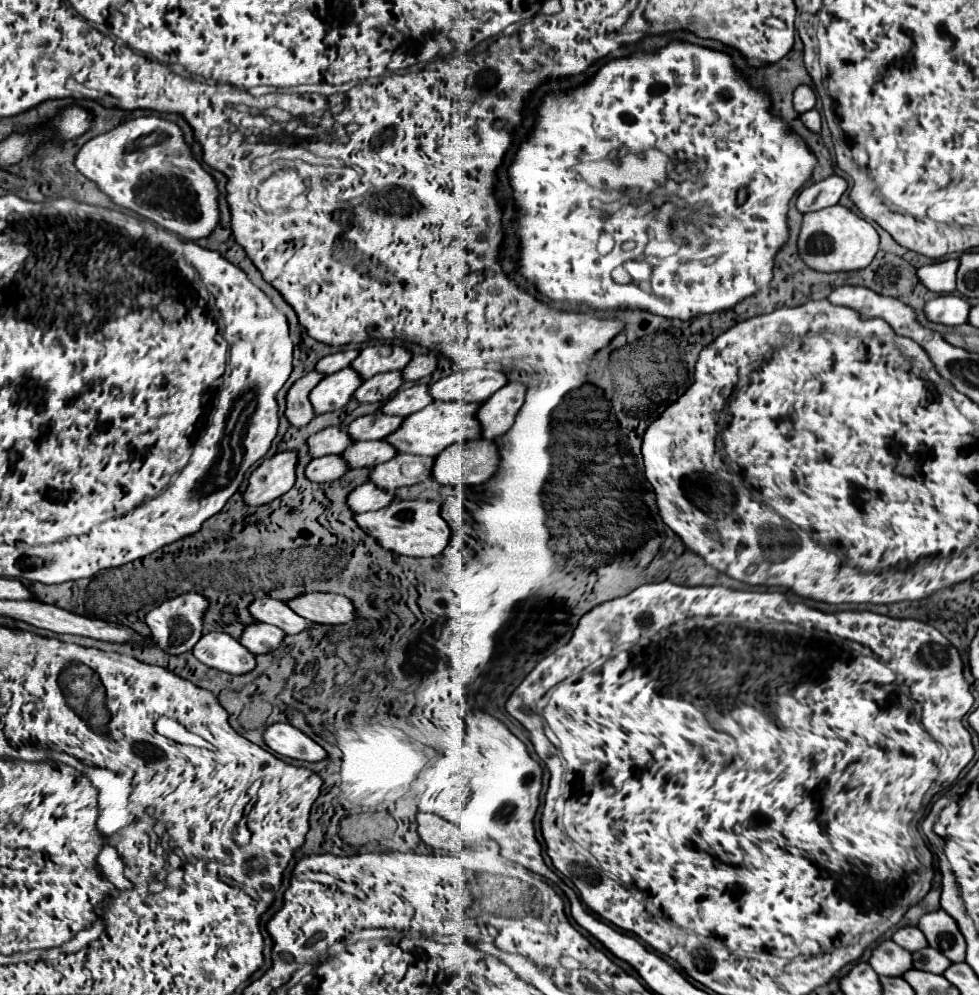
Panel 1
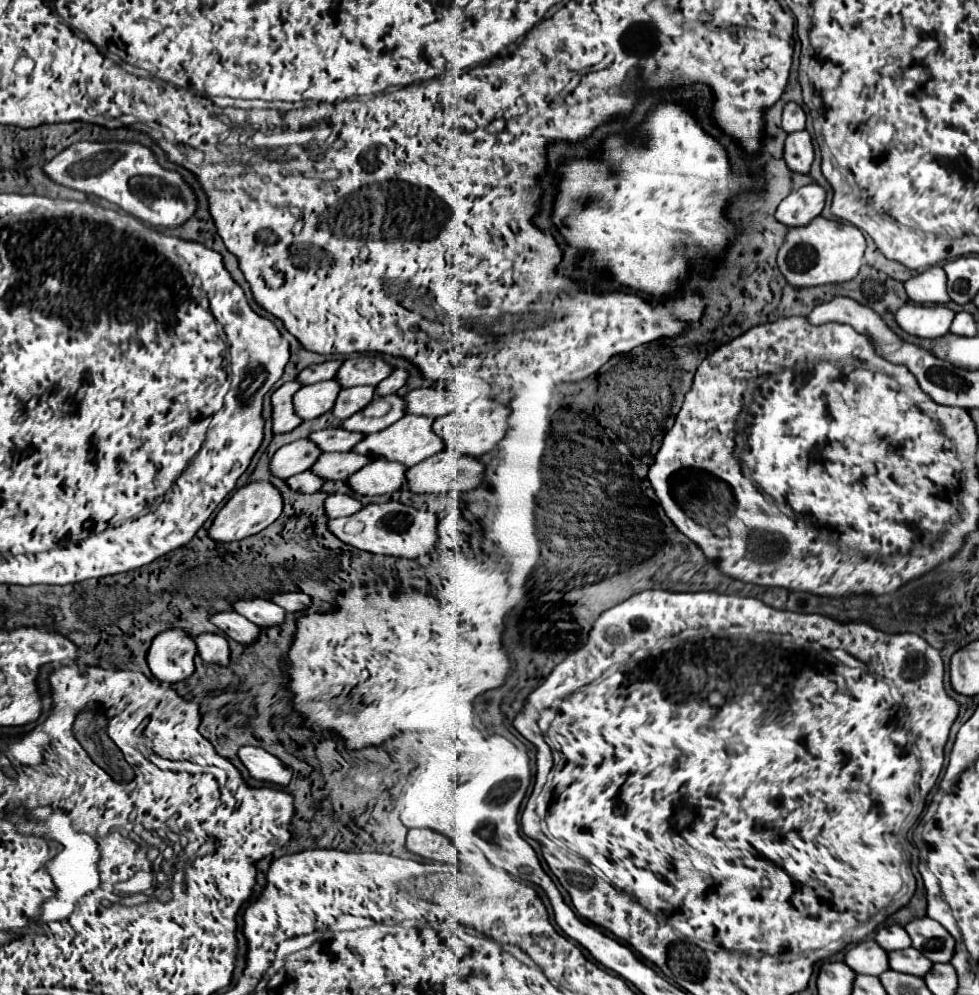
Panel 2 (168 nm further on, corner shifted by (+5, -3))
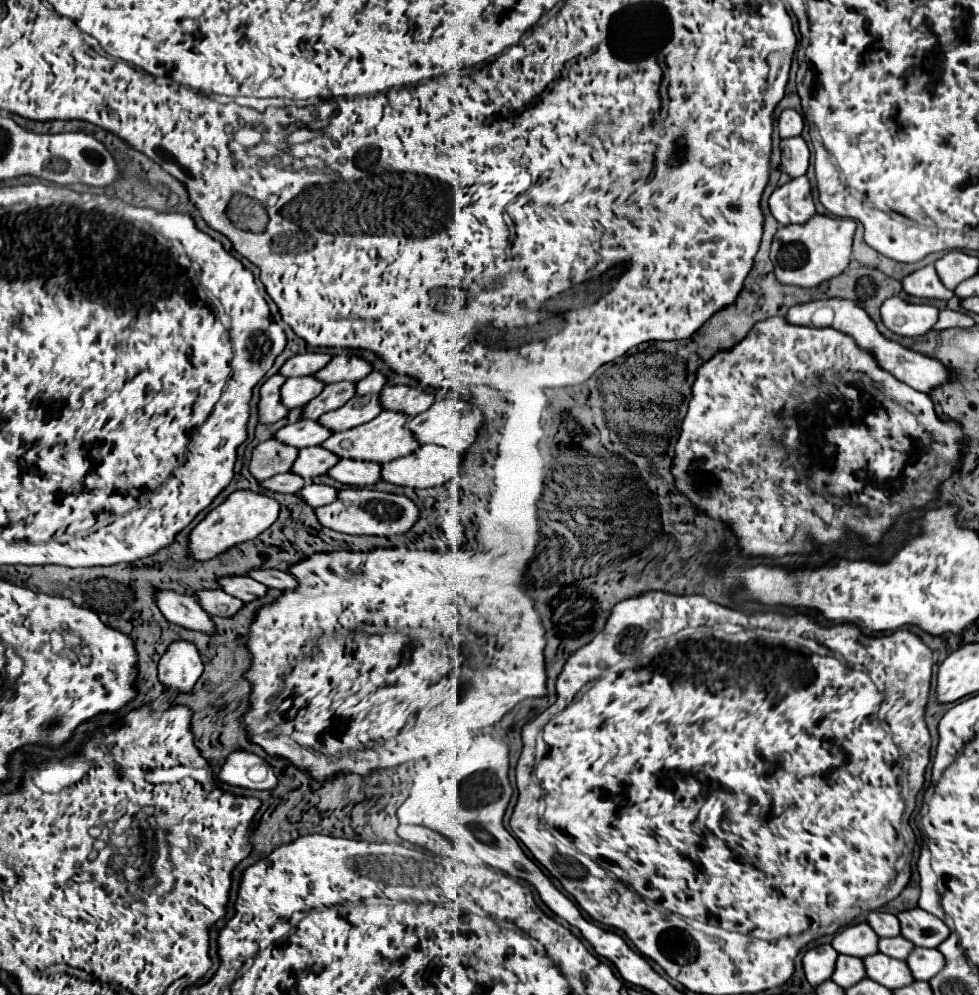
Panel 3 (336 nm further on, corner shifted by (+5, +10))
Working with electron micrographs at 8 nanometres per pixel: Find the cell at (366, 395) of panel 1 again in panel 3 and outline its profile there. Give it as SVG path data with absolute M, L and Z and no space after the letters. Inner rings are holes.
M349 380L327 384L325 390L315 400L311 400L311 404L303 406L303 416L305 418L311 418L311 420L319 420L321 414L345 406L357 394L355 392L355 386L357 384L353 384Z

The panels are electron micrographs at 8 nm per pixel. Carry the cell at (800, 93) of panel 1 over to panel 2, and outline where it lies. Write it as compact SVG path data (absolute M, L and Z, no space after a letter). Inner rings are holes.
M787 103L783 109L781 127L785 133L795 133L805 129L805 111L797 103Z

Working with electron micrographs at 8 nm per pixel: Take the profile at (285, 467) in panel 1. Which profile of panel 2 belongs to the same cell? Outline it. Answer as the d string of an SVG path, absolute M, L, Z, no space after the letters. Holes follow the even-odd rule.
M255 481L249 483L245 487L241 487L225 505L223 509L217 513L211 529L209 529L209 537L217 543L233 543L233 541L241 541L245 537L257 535L263 529L267 529L273 521L279 519L283 511L283 499L279 495L279 491L267 483L267 481Z

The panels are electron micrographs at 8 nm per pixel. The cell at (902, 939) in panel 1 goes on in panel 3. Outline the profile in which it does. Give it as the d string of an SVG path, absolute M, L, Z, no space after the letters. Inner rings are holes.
M871 912L867 916L867 924L877 932L877 936L885 938L885 936L899 936L901 934L901 926L895 914L889 912Z

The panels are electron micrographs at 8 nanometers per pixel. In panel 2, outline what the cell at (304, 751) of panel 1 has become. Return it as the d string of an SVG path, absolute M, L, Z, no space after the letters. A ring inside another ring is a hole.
M241 747L237 757L249 771L249 777L255 781L265 781L277 789L285 789L291 781L293 771L261 747Z

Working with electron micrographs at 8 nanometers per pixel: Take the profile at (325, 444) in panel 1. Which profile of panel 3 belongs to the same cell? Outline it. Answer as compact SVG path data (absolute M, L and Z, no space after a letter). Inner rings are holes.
M271 438L267 442L261 442L253 450L249 470L257 480L267 480L275 474L289 472L297 460L297 454L299 454L299 448Z

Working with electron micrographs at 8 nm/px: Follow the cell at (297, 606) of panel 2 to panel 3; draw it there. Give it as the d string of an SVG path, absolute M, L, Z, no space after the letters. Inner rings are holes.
M251 570L249 576L261 584L265 584L267 588L277 588L281 592L285 590L293 590L297 586L297 580L281 570Z

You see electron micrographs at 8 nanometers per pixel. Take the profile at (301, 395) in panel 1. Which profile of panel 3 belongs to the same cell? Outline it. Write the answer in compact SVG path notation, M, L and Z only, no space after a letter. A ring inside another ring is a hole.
M281 374L271 376L263 386L261 386L261 400L259 400L259 422L263 424L275 424L283 420L289 410L281 404L281 386L287 378Z

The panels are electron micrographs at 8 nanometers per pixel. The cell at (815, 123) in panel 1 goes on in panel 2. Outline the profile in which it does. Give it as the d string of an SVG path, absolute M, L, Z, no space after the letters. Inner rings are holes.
M799 131L799 133L791 133L785 139L785 163L793 173L801 173L807 175L809 167L813 163L813 145L811 145L811 137L807 131Z

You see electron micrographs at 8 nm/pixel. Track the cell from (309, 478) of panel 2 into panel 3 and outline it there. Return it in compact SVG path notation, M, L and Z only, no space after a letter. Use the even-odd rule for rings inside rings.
M283 472L283 474L273 476L271 480L263 482L263 486L273 492L289 492L289 494L303 490L307 484L309 484L309 480L303 476L297 476L295 472Z

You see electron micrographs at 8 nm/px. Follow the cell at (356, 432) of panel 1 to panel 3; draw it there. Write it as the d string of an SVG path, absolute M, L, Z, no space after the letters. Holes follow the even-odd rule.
M301 418L295 424L287 424L275 434L277 440L283 440L285 444L295 444L297 448L323 444L329 436L333 436L333 430L321 426L317 420L307 420L307 418Z

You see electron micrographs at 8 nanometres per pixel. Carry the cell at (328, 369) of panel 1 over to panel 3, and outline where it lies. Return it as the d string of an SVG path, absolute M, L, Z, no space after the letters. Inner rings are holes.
M325 352L299 354L299 356L289 358L283 364L283 368L279 370L279 374L283 374L285 378L291 378L291 376L311 376L311 374L317 374L323 366L327 366L331 358L333 356L325 354Z

